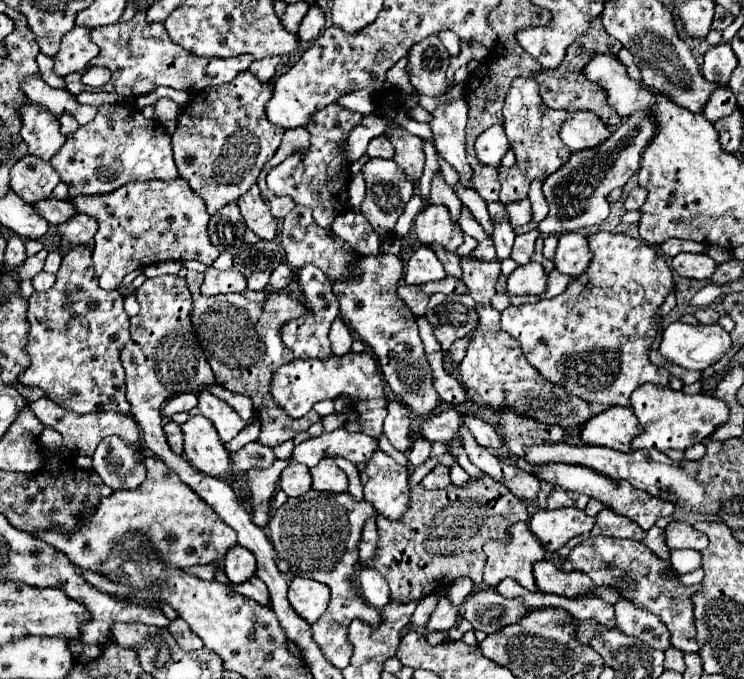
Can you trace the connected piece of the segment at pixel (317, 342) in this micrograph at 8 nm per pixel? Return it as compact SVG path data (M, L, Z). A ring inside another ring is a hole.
M308 264L308 266L300 266L296 270L296 280L298 286L302 290L302 306L304 306L304 314L296 320L288 320L282 326L282 342L286 348L290 348L294 352L296 358L320 358L326 360L332 354L330 348L330 340L328 340L328 330L332 320L338 316L338 302L332 294L332 282L326 278L326 274Z

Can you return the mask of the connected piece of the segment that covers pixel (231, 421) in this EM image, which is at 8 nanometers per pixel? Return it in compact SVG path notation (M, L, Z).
M201 389L196 391L196 395L198 395L198 406L188 410L188 412L174 414L172 420L176 420L178 424L184 424L184 422L188 422L188 418L202 414L208 420L214 422L222 442L230 442L246 426L246 422L240 420L240 416L226 402L218 400L214 394Z

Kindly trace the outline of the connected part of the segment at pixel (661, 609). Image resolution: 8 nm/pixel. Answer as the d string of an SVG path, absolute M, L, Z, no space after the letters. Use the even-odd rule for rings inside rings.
M594 536L594 538L586 538L584 542L580 542L578 546L572 548L570 556L566 558L562 570L582 570L586 572L592 582L596 586L600 584L608 584L620 590L620 594L628 600L634 602L636 608L646 608L648 612L656 614L666 628L670 630L670 642L674 648L682 650L682 652L698 652L698 642L696 642L696 628L694 628L694 614L692 614L692 600L690 596L700 588L700 584L696 586L682 586L678 582L678 576L664 580L662 572L664 566L668 562L662 562L660 558L656 558L642 542L636 540L620 540L620 538L612 538L612 536ZM622 574L630 574L630 578L634 578L636 588L630 590L620 582Z

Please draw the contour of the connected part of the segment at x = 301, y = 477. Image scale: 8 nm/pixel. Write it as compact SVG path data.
M290 464L280 474L280 488L286 492L286 496L302 496L312 486L312 478L308 472L308 466L304 464Z

